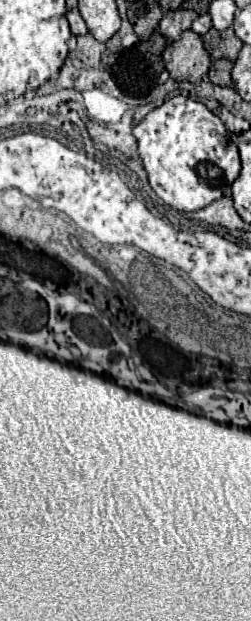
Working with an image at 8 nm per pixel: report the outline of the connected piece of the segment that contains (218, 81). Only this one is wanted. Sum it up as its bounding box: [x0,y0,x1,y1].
[210,59,234,87]

